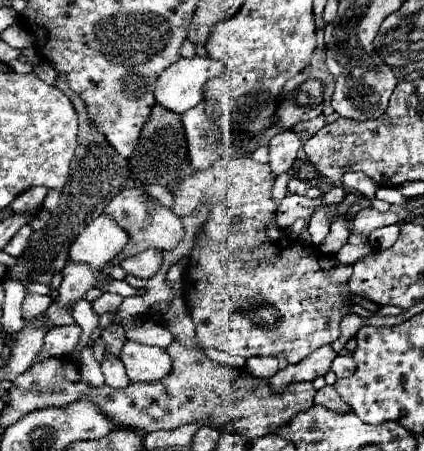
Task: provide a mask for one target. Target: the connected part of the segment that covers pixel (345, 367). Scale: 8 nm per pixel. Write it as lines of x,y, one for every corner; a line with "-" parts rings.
337,356
335,360
333,360
333,366
331,366
331,370
337,374
337,378
347,378
347,376
351,376
353,372
355,372
355,360
351,358
351,356

